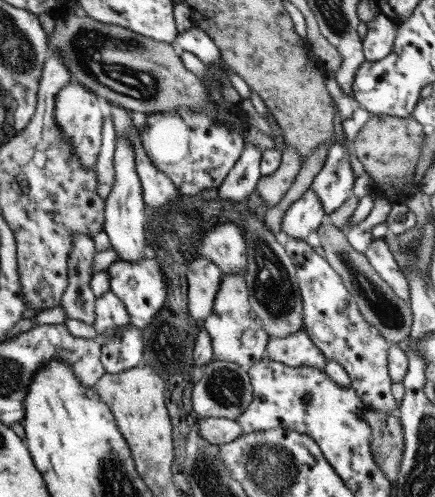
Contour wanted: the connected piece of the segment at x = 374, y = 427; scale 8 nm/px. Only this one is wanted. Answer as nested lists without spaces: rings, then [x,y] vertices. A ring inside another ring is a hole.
[[[366,410],[363,417],[371,428],[373,439],[370,443],[375,461],[384,476],[393,481],[399,475],[405,447],[403,426],[398,414]]]

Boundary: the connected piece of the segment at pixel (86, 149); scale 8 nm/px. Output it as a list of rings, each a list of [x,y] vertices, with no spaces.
[[[75,80],[67,83],[57,94],[54,109],[56,124],[67,142],[75,148],[75,154],[77,154],[79,162],[85,168],[91,168],[91,166],[95,166],[97,163],[105,111],[104,102],[100,96],[94,94],[89,88],[82,86]]]

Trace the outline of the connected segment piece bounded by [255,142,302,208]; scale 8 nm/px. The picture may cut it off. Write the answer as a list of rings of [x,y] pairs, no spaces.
[[[284,142],[278,169],[268,176],[262,176],[255,188],[255,192],[263,198],[269,208],[278,204],[292,186],[301,169],[301,163],[297,150]]]

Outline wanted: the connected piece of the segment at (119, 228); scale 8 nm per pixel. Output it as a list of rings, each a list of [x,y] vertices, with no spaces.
[[[117,137],[115,142],[113,165],[115,181],[110,194],[105,198],[104,232],[110,240],[110,246],[118,252],[118,261],[132,264],[150,255],[145,232],[148,218],[145,215],[143,188],[135,165],[135,150],[124,137]]]

